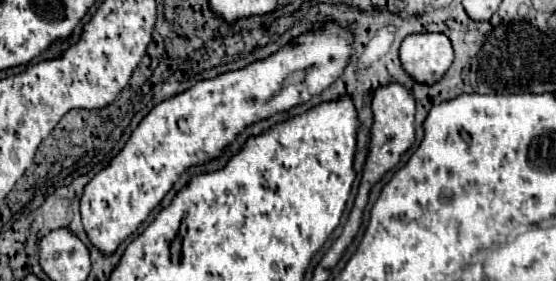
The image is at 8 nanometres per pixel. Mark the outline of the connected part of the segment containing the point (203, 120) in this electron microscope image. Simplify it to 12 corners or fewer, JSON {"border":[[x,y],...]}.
{"border":[[305,33],[159,103],[85,185],[115,253],[203,155],[311,101],[351,33]]}

